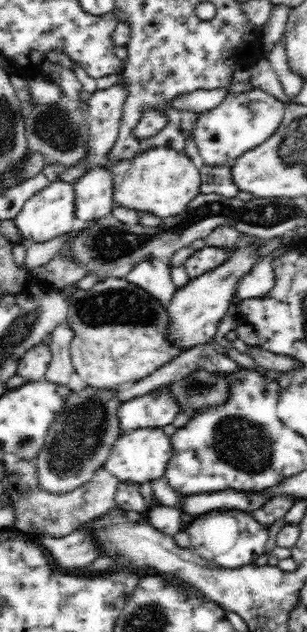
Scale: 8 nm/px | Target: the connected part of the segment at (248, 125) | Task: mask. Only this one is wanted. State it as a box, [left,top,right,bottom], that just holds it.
[193,87,287,167]

